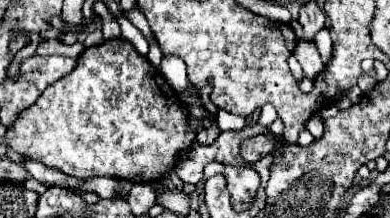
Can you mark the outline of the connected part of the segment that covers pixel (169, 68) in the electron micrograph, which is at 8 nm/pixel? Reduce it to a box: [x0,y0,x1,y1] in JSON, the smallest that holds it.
[160,57,192,93]

